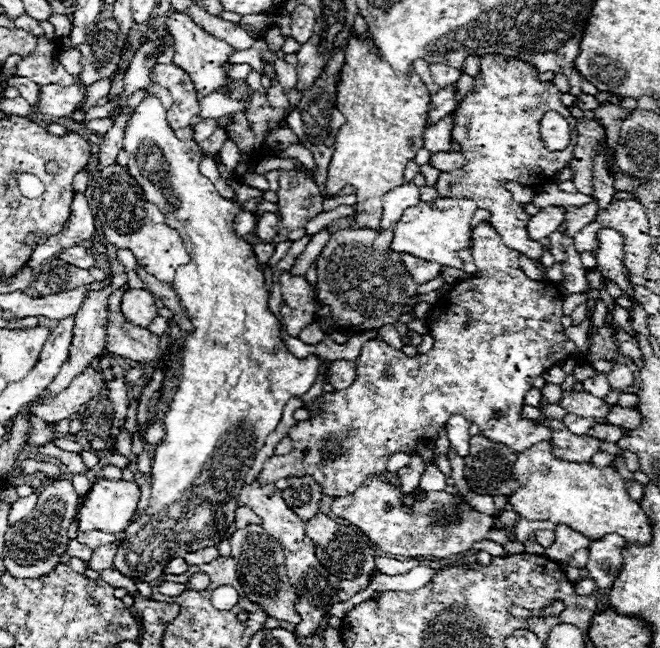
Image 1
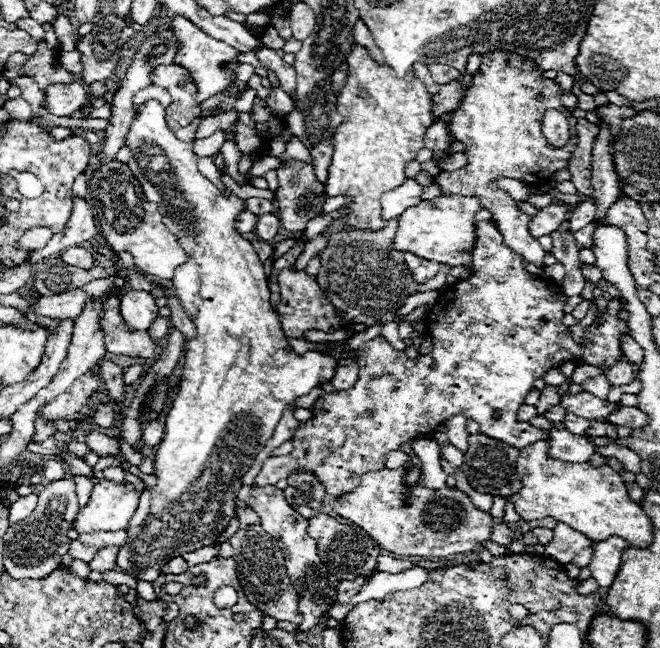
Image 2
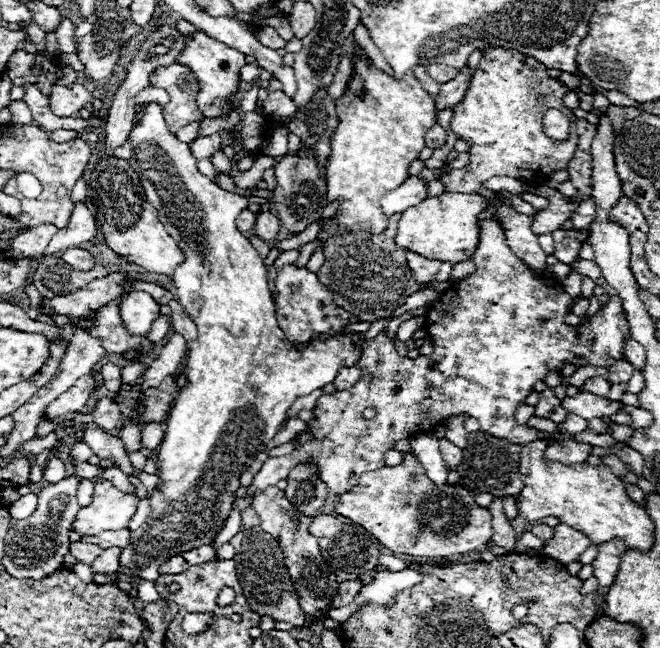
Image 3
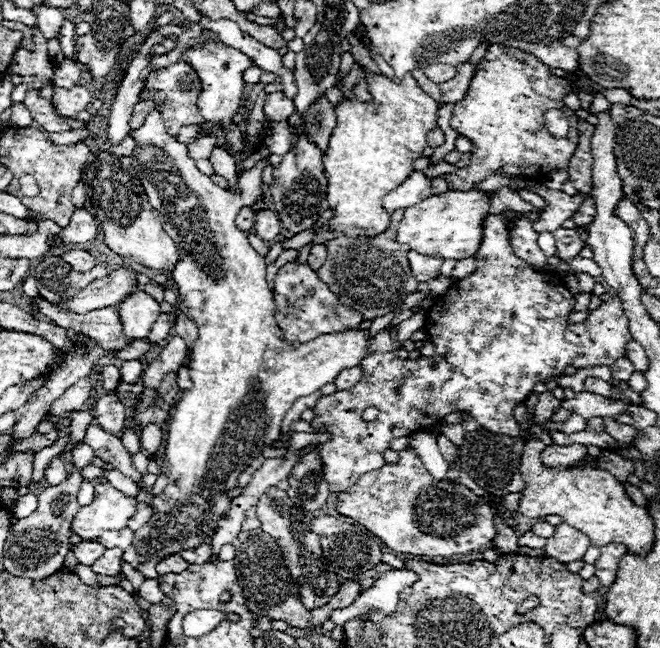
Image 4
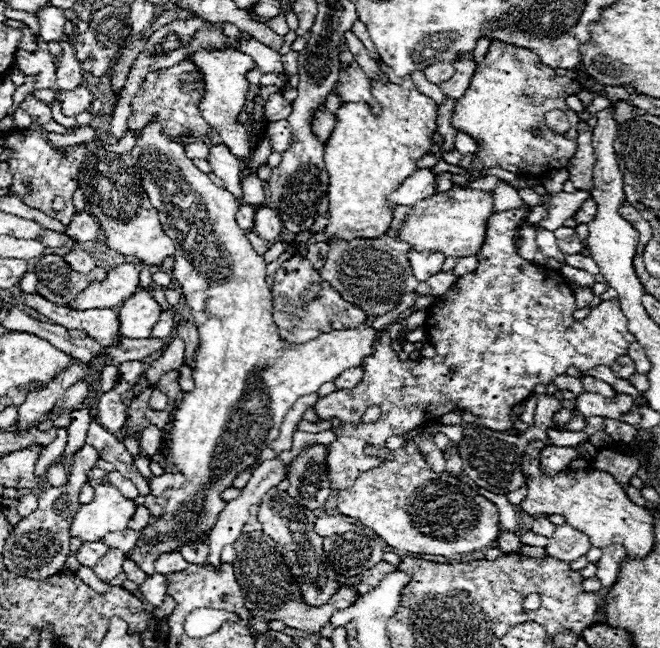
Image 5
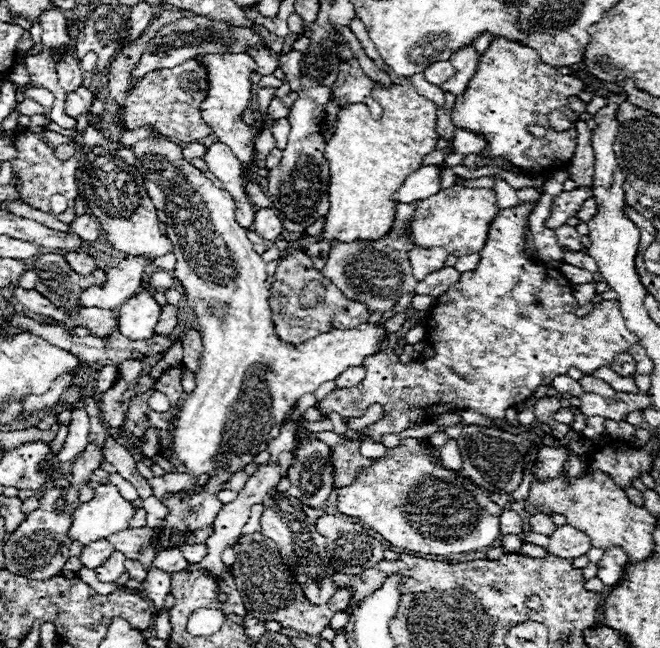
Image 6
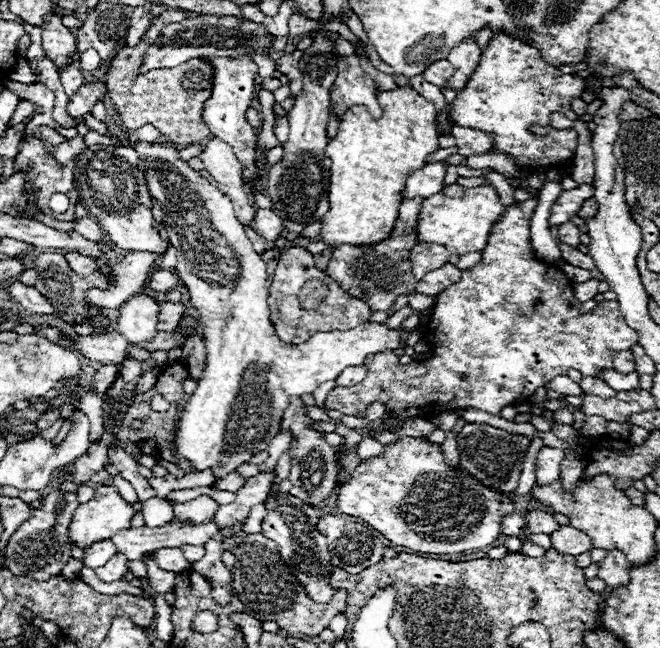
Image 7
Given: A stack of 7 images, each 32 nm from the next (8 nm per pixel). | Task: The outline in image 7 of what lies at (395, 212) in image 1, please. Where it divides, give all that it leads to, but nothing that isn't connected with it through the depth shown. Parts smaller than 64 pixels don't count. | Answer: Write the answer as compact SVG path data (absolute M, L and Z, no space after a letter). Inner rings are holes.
M446 160L442 162L430 162L420 170L420 176L410 176L406 182L406 192L404 192L404 200L406 198L414 198L414 196L432 196L436 192L442 190L444 186L444 176L446 176Z

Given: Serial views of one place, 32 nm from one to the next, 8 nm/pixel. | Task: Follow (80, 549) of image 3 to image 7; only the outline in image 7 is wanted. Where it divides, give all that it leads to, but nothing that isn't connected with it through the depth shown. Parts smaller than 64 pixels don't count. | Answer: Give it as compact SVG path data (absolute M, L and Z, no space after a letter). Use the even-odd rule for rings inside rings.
M106 540L106 542L96 542L92 546L88 546L84 550L84 558L82 558L82 564L88 566L88 568L98 568L98 566L104 566L114 554L116 554L116 546L114 542Z

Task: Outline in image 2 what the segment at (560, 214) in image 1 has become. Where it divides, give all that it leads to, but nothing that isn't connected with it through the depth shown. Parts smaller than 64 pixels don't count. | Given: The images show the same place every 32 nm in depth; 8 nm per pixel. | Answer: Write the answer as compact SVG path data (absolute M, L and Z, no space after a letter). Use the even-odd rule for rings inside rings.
M554 202L542 210L538 210L536 216L530 220L530 232L532 236L540 238L544 234L552 234L554 230L560 228L560 224L566 220L566 214L570 214L574 206L568 206L564 202Z

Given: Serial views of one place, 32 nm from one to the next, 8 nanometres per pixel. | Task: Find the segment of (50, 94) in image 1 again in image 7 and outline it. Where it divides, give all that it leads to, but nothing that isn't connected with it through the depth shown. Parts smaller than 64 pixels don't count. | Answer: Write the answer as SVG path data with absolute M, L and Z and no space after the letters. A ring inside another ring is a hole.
M90 82L84 84L68 102L68 114L72 118L90 114L92 108L96 106L96 102L100 102L104 96L108 94L108 86L104 82Z

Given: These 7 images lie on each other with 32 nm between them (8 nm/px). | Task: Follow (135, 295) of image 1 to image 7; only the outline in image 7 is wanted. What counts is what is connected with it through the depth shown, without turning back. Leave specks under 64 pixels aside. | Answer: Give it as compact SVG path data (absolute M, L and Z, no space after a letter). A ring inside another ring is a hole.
M136 294L122 306L118 332L130 342L150 342L158 334L158 302L146 294Z

